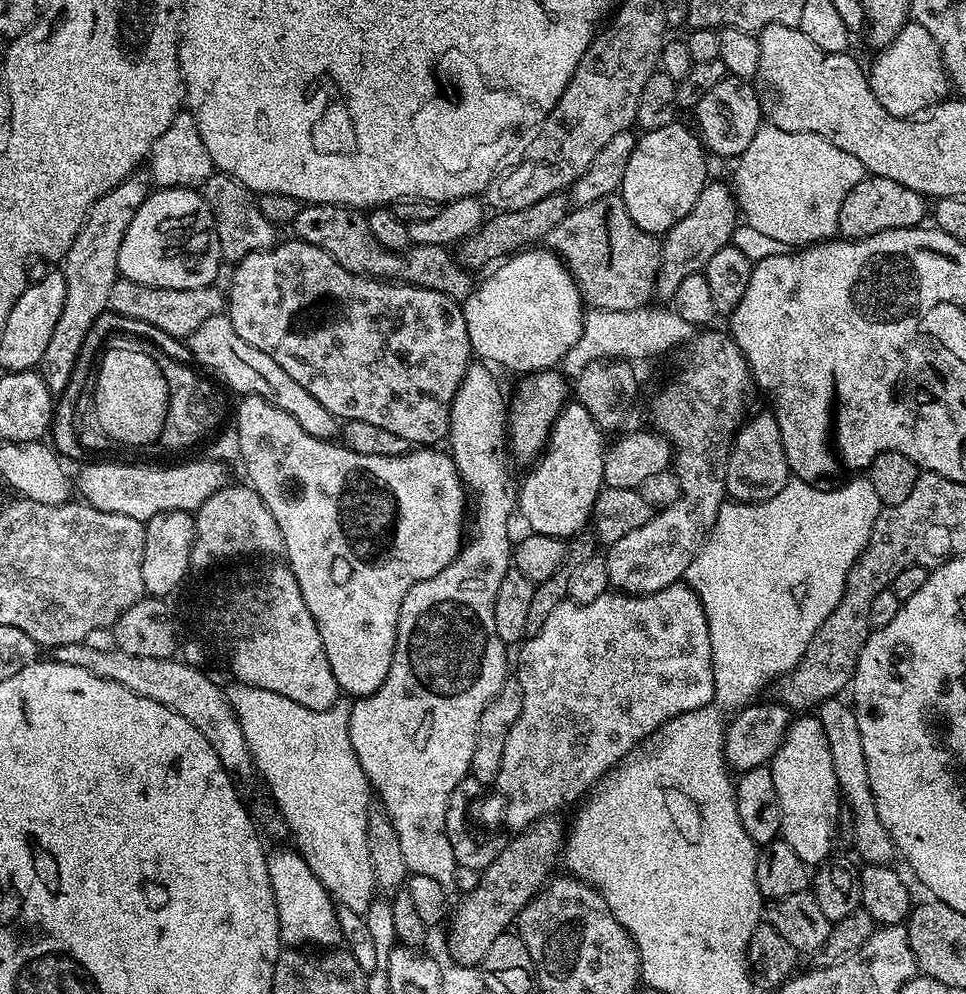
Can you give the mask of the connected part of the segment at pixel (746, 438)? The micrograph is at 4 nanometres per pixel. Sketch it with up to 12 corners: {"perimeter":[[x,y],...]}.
{"perimeter":[[771,411],[732,437],[724,491],[769,500],[790,479]]}

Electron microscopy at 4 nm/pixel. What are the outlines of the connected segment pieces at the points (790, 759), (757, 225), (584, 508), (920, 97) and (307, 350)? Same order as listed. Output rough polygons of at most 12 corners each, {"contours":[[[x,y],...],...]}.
{"contours":[[[815,715],[793,719],[770,761],[780,836],[829,859],[842,797]],[[764,122],[735,161],[743,223],[791,246],[838,232],[866,175]],[[565,403],[518,484],[518,516],[564,540],[589,527],[606,436]],[[915,22],[875,54],[868,84],[891,116],[949,95],[938,42]],[[289,238],[226,314],[332,416],[447,437],[474,353],[446,294]]]}

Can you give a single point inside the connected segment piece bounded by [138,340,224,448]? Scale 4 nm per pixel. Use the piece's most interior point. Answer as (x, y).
(194, 407)

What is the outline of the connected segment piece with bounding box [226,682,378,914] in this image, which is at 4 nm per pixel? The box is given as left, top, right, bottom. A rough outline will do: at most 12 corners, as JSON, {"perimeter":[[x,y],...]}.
{"perimeter":[[226,695],[300,857],[337,905],[378,892],[349,705]]}

